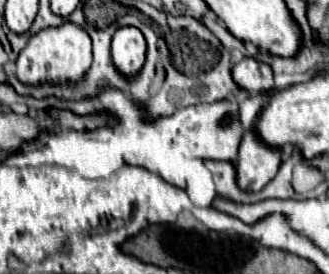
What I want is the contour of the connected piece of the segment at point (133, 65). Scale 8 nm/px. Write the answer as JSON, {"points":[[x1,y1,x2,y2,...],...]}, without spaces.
{"points":[[135,26,117,28,117,32,113,34,113,46,111,46,113,62,125,76,131,78,141,70,145,62,145,50,147,42,143,32,139,32,139,28]]}

